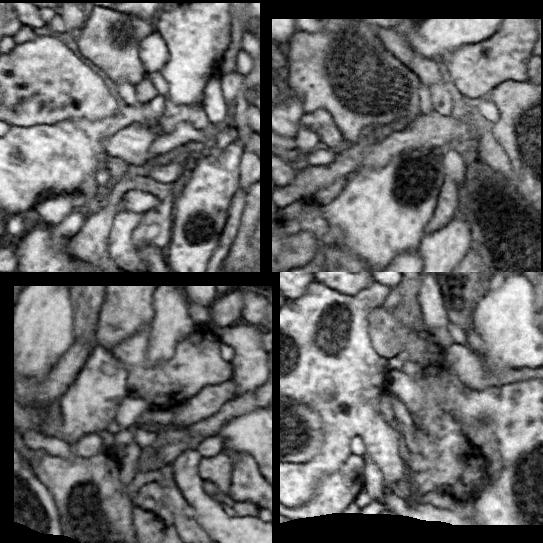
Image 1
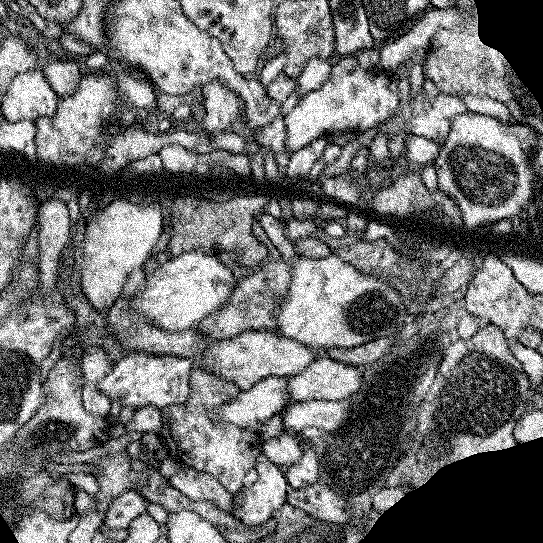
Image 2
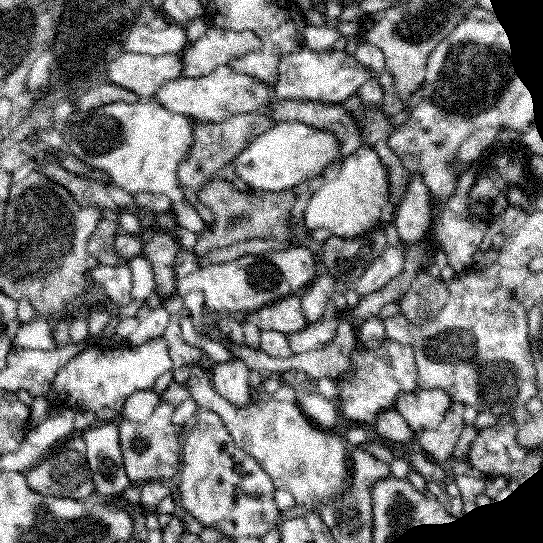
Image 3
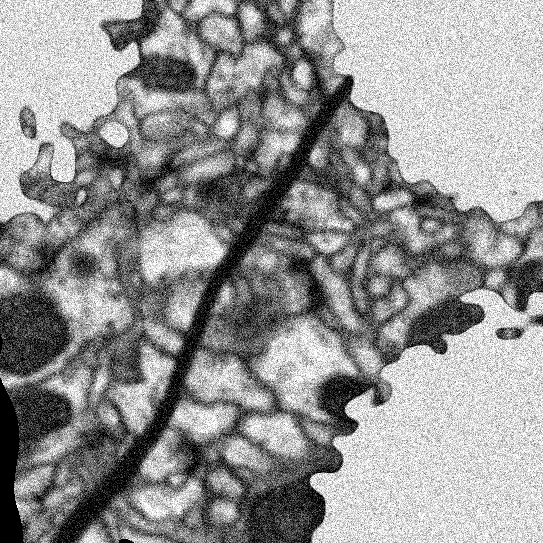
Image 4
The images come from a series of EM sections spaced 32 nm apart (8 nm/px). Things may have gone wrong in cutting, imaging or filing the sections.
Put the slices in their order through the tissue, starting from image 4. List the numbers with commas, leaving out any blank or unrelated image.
4, 1, 3, 2

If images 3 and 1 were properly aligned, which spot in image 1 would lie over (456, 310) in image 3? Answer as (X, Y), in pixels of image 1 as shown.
(361, 352)

